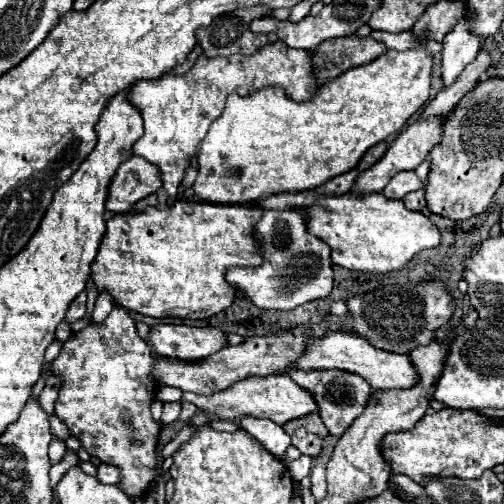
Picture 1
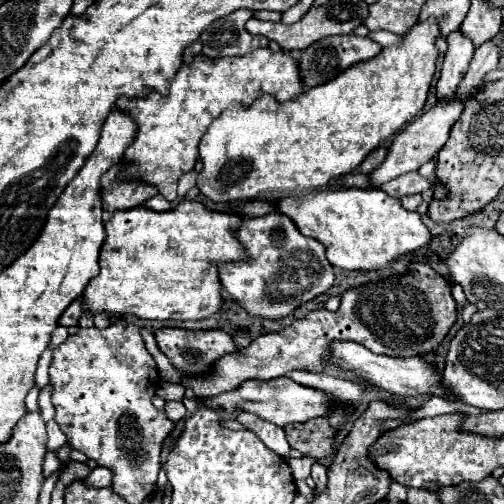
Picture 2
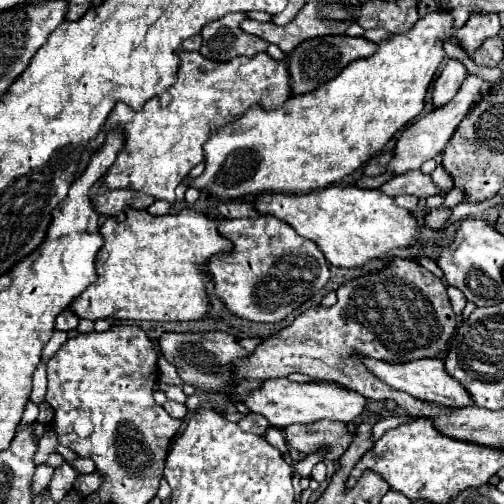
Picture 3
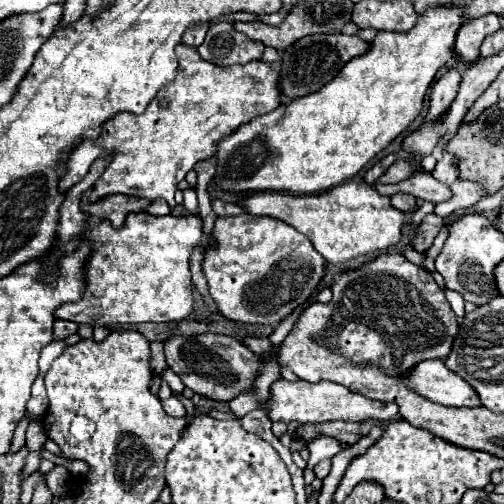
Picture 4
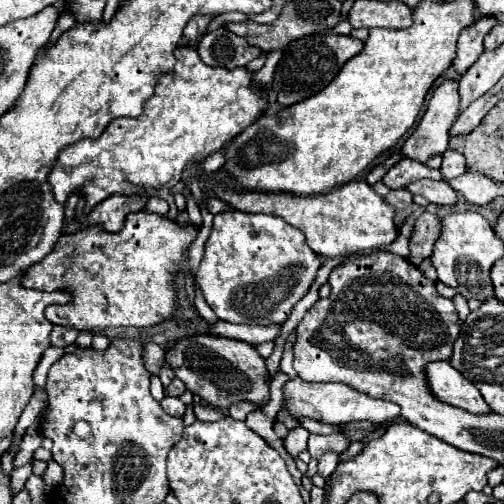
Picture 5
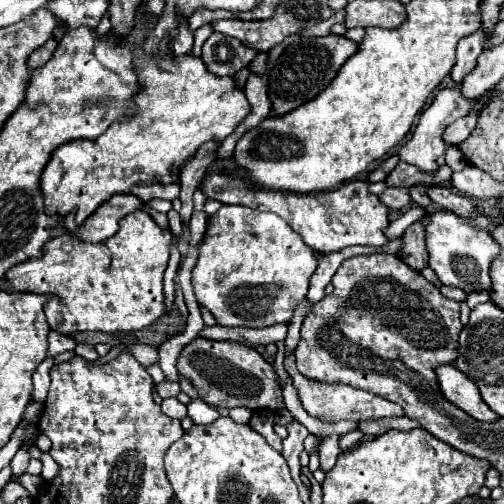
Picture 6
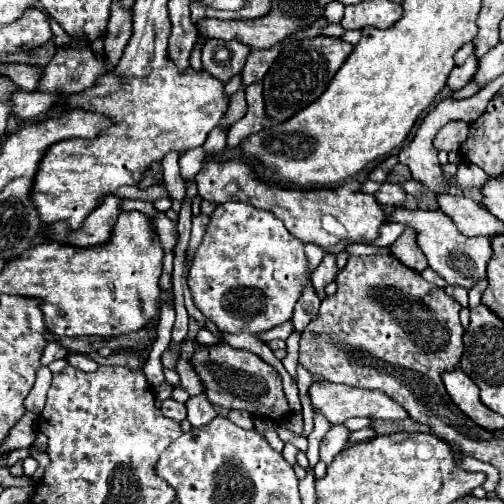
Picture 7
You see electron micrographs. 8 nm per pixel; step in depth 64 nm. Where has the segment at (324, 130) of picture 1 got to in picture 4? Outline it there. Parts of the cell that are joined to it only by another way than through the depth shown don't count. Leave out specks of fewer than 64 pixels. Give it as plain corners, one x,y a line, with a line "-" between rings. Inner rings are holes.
434,8
420,14
416,26
408,32
378,32
376,40
370,44
370,52
352,58
330,84
320,88
320,92
282,104
270,114
252,118
248,124
240,124
236,132
224,136
214,152
218,158
216,174
212,178
214,184
230,194
260,190
316,194
350,180
422,112
424,94
430,82
438,68
452,58
452,46
460,26
462,14
458,8

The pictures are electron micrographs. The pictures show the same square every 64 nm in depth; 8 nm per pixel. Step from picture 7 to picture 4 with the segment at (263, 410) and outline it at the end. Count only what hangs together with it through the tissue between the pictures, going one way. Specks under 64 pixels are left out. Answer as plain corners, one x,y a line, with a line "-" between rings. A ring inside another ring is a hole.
226,334
172,336
164,342
164,352
168,366
192,392
222,402
232,400
242,390
248,390
260,366
260,358
256,354
252,354
238,338

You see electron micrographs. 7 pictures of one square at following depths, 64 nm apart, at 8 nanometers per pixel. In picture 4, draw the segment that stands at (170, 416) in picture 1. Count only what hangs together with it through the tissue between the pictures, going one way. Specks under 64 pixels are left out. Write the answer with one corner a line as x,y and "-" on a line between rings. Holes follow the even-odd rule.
172,396
172,398
168,398
168,400
164,400
164,402
162,402
162,406
164,406
164,410
166,410
170,416
186,416
186,410
184,410
182,402
180,402
180,400
176,400
174,396

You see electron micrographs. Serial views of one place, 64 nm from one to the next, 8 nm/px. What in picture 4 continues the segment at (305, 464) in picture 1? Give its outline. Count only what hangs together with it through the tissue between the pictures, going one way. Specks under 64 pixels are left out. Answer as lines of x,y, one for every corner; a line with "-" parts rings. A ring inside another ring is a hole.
320,436
320,438
316,438
316,440
308,446
308,450
310,450
310,460
308,460
308,466
306,466
306,468
314,468
320,460
332,458
332,456
340,450
340,444
338,444
338,440
334,440
334,438

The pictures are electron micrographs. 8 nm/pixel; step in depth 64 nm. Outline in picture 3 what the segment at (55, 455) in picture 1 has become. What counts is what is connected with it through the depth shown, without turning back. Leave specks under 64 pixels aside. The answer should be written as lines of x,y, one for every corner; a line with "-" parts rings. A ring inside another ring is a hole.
40,464
38,468
36,468
36,474
34,474
34,482
32,482
32,499
40,492
40,490
44,490
48,484
50,484
50,478
52,478
52,474
54,474
54,468
50,466
50,464

